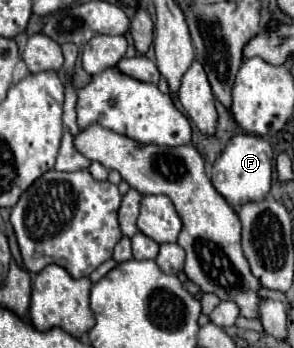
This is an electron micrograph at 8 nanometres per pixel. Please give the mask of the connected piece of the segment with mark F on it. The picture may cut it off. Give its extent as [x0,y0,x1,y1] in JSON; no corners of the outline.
[211,135,273,209]

